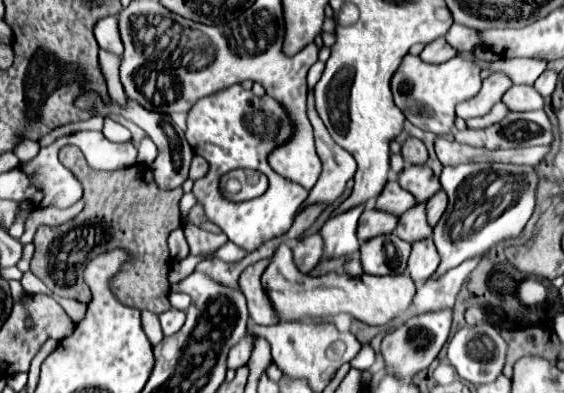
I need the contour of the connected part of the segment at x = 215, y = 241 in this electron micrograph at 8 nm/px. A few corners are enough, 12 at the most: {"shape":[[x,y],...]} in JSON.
{"shape":[[185,226],[191,254],[215,252],[228,241],[220,232]]}

